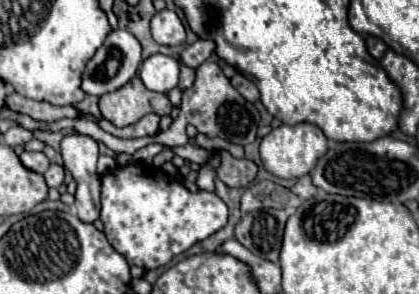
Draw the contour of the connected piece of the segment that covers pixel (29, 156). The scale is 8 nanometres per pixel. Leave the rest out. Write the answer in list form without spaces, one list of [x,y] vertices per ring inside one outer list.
[[[23,151],[19,155],[19,159],[21,159],[21,163],[27,169],[31,169],[35,173],[45,173],[47,167],[49,167],[49,159],[45,157],[45,153],[29,153],[29,151]]]

